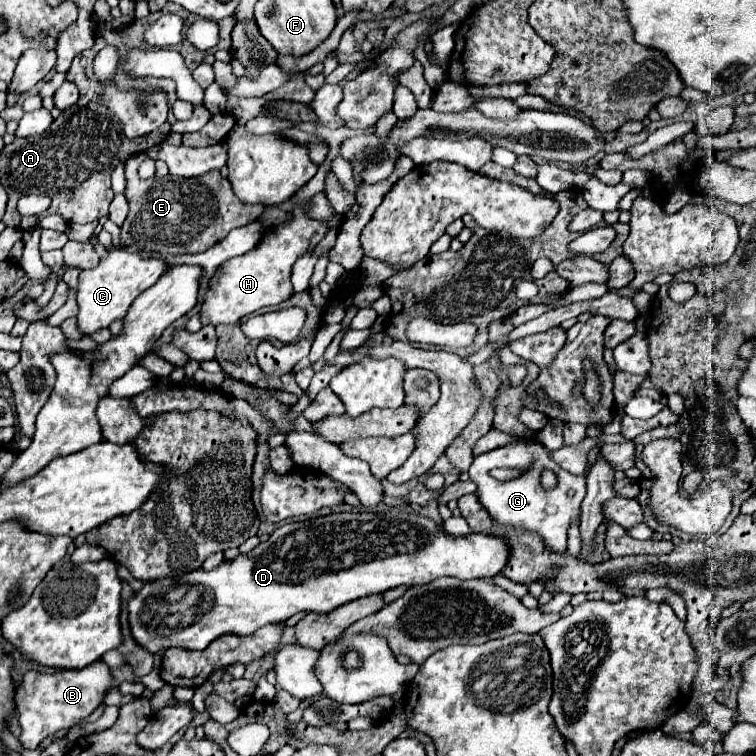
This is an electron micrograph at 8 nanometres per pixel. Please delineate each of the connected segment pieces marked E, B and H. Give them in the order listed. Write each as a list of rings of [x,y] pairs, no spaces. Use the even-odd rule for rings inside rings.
[[[144,152],[137,153],[126,162],[126,198],[130,212],[120,228],[120,242],[124,246],[140,246],[146,252],[156,254],[186,254],[204,252],[216,242],[228,236],[230,230],[246,226],[264,212],[262,204],[240,202],[226,178],[218,170],[208,172],[198,178],[150,178],[142,180],[138,176],[140,164],[147,159]]]
[[[96,660],[94,664],[80,670],[56,670],[56,672],[28,670],[16,690],[16,704],[22,728],[20,740],[24,748],[34,750],[34,746],[38,748],[38,744],[46,736],[52,736],[58,730],[68,730],[86,720],[104,700],[112,684],[114,684],[112,672],[102,660]],[[34,734],[40,734],[40,738],[34,738]]]
[[[306,202],[296,204],[290,210],[292,220],[282,226],[270,228],[254,250],[222,264],[224,274],[216,286],[210,284],[210,290],[202,304],[202,310],[200,310],[202,324],[214,324],[214,326],[232,324],[242,316],[252,314],[264,306],[276,306],[294,294],[292,282],[290,282],[294,262],[300,256],[304,256],[308,250],[312,250],[328,232],[328,224],[308,218],[304,212],[304,206]]]

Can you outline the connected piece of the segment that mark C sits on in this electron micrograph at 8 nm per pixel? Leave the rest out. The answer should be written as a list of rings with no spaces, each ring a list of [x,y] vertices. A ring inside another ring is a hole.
[[[114,250],[108,252],[104,260],[92,270],[82,270],[78,278],[78,328],[82,334],[92,334],[100,328],[108,328],[114,320],[122,320],[130,308],[130,304],[168,268],[168,262],[164,258],[144,258],[136,252],[126,250]]]

